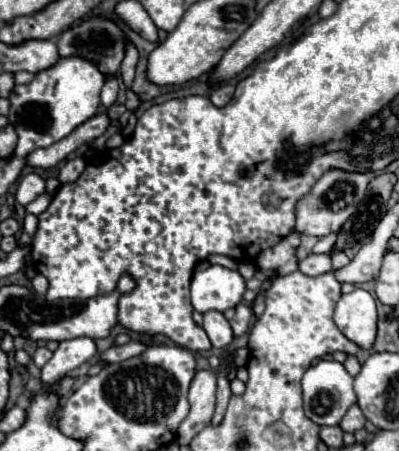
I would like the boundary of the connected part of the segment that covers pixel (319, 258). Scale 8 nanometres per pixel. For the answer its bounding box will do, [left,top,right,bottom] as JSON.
[298,255,332,277]

